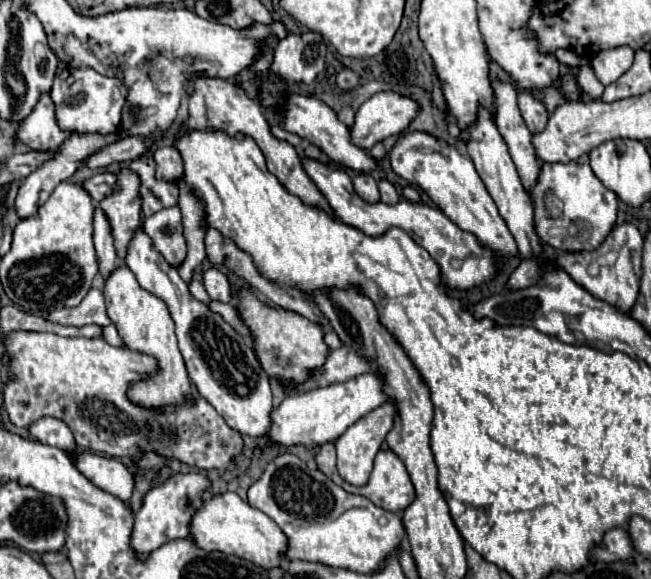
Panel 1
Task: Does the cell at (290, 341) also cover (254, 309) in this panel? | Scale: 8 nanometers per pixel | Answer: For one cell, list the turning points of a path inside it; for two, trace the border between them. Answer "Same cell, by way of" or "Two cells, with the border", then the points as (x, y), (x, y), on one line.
Same cell, by way of (277, 341)

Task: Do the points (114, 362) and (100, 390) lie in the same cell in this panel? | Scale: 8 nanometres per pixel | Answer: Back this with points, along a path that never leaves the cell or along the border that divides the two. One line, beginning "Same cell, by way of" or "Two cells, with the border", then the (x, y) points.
Same cell, by way of (114, 384)

